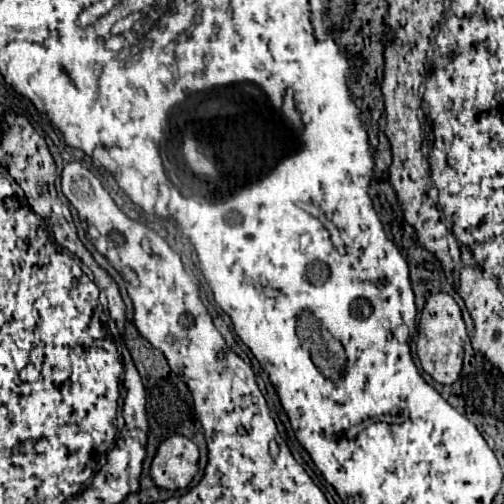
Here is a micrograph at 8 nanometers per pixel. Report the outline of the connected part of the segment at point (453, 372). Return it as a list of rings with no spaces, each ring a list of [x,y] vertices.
[[[433,294],[427,298],[425,308],[419,320],[419,338],[417,338],[417,356],[421,368],[439,384],[451,386],[457,382],[463,366],[463,344],[467,338],[467,328],[461,318],[461,308],[449,294]]]

